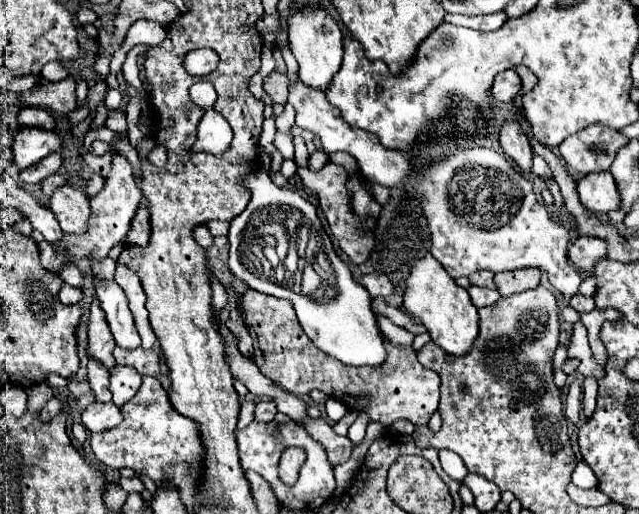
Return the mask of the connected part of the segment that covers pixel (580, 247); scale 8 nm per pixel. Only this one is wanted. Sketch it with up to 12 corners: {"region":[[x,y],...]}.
{"region":[[579,237],[569,249],[579,271],[593,271],[607,243]]}

